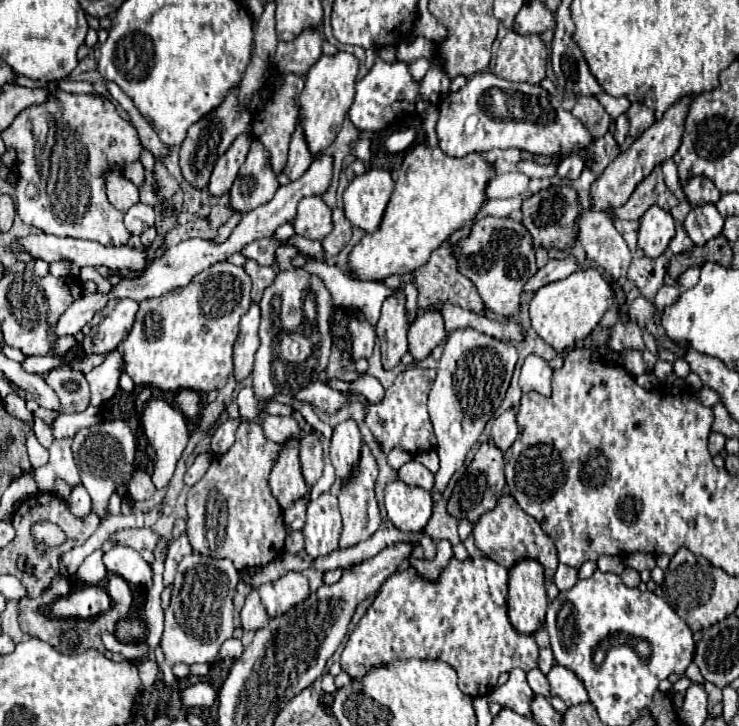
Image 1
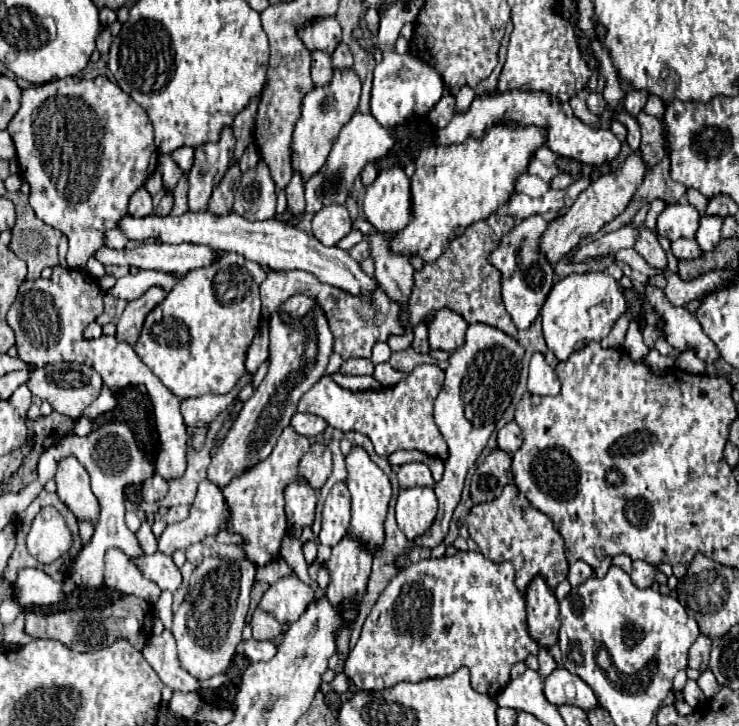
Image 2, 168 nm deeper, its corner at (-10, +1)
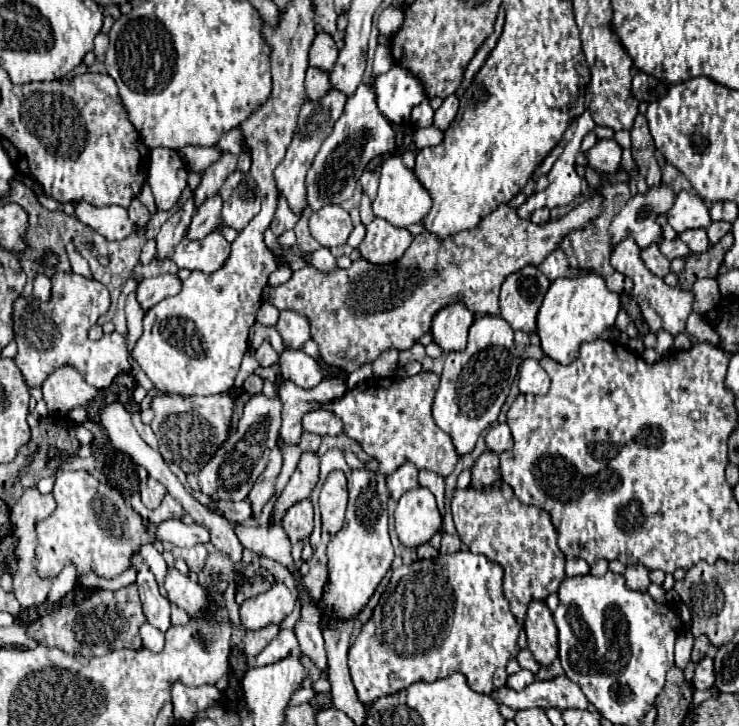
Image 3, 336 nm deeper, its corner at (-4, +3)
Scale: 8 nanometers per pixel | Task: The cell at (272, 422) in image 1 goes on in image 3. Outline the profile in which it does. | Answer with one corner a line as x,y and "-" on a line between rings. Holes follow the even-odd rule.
326,409
312,411
310,415
306,415
302,425
304,425
304,431
316,433
316,435
340,435
344,427
342,421
332,411
326,411

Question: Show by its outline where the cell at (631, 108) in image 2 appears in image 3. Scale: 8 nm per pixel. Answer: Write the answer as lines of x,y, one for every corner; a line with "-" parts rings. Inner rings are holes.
638,71
634,75
634,81
632,81
632,93
638,101
652,103
652,101
656,101
668,93
668,85
654,75

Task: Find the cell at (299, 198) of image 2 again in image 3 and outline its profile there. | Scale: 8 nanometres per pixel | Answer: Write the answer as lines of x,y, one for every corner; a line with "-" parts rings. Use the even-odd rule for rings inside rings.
280,197
280,199
278,199
278,209
276,209
276,215
274,215
274,221
272,221
270,229
272,229
272,233
274,233
276,237
280,237
284,231
292,229
298,219
300,219
300,215
294,215
294,211
290,211
286,199

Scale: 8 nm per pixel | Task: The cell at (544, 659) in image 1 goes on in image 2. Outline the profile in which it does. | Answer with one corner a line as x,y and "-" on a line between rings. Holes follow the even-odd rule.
540,649
540,653
538,653
538,663
540,663
540,677
542,679
546,679
558,665
556,665
556,661
554,661
554,657
550,655
550,651
548,649

